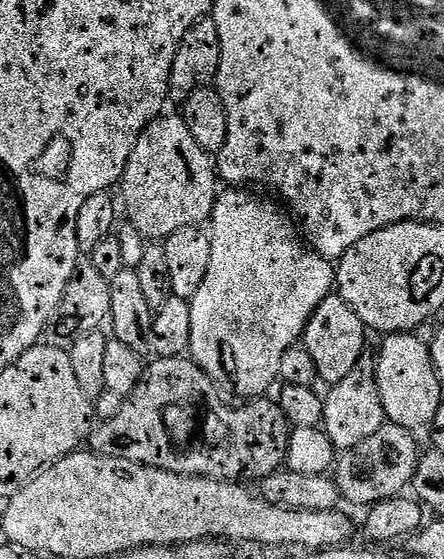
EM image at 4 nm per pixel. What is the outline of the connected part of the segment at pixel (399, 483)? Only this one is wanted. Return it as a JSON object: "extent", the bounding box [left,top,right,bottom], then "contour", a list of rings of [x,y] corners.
{"extent":[332,423,420,508],"contour":[[[386,423],[368,439],[343,451],[334,466],[332,477],[339,497],[354,506],[369,508],[378,502],[399,497],[411,485],[420,450],[415,447],[413,431]]]}

